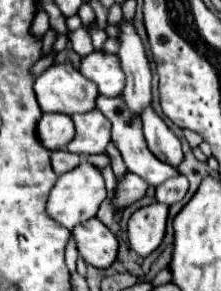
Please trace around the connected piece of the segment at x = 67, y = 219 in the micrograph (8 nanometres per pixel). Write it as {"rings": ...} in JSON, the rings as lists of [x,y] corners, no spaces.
{"rings":[[[80,162],[80,166],[76,166],[74,170],[62,174],[56,182],[56,186],[50,192],[48,198],[48,214],[58,220],[62,226],[66,226],[68,230],[72,230],[74,226],[90,220],[96,216],[100,202],[106,198],[106,186],[104,186],[104,176],[102,172],[92,166],[90,162]]]}

